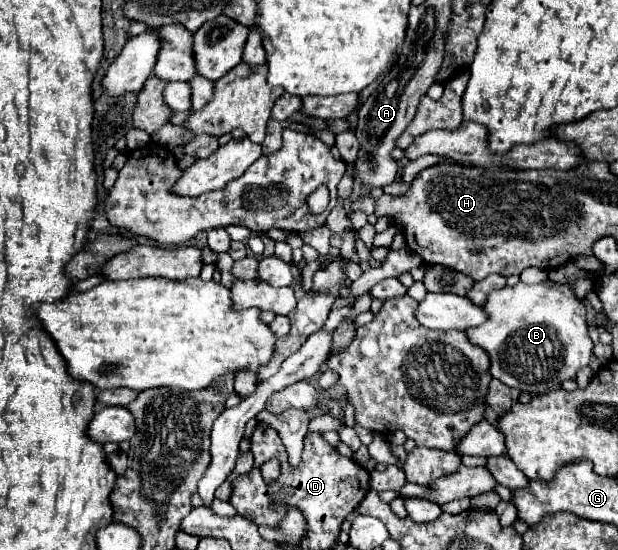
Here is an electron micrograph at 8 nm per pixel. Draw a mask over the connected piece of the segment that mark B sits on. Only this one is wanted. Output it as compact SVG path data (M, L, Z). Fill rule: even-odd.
M549 279L537 285L525 285L519 281L515 287L503 287L489 293L483 309L487 313L485 325L465 329L465 335L469 337L469 343L489 353L491 377L499 379L511 389L521 389L531 395L545 395L553 389L559 389L565 379L573 379L575 373L581 367L587 367L589 359L593 357L593 341L587 335L587 309L567 285Z

